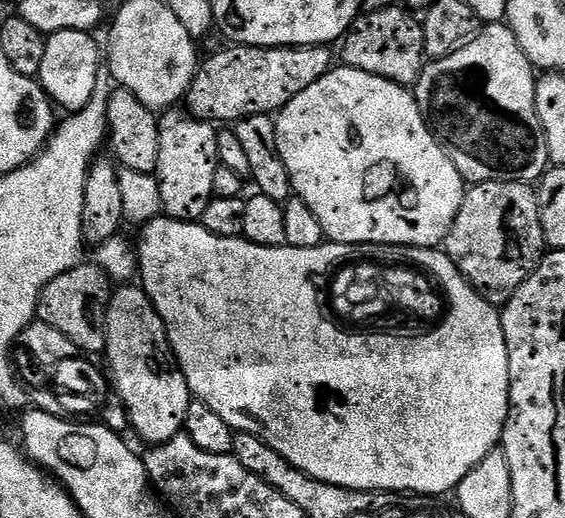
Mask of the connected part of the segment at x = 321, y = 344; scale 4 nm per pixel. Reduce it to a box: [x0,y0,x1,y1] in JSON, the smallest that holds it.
[138,216,508,496]

